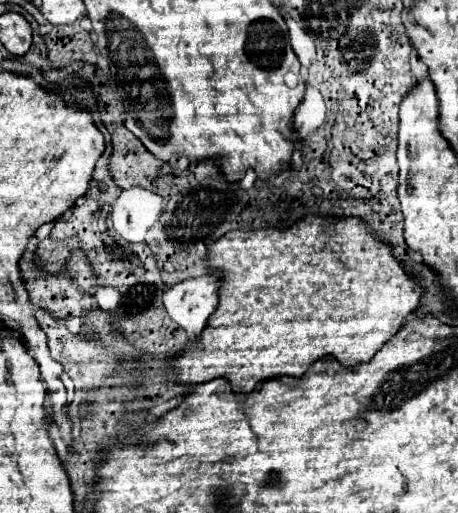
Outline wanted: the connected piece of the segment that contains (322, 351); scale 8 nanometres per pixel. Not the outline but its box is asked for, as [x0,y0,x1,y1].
[171,215,423,393]

